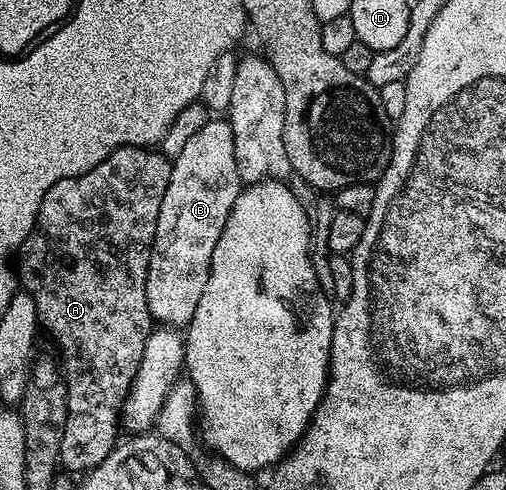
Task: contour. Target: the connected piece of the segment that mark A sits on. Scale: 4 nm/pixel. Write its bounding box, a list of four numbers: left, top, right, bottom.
[20,143,171,471]

